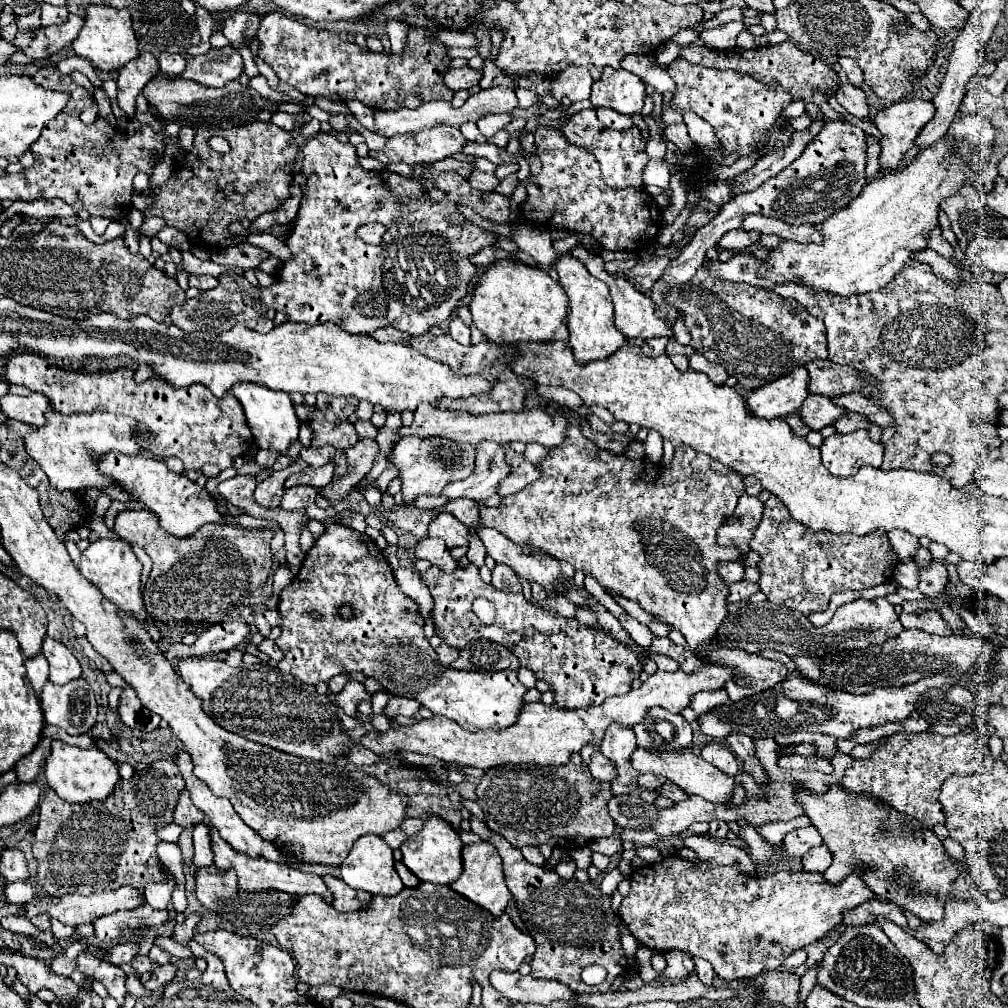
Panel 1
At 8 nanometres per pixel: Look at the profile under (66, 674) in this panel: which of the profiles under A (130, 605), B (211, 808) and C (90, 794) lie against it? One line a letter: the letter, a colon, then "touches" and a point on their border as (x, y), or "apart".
A: apart
B: apart
C: apart

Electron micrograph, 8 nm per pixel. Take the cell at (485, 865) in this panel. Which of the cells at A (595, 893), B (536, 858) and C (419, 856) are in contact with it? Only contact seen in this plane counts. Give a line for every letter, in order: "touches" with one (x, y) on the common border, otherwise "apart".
A: touches (502, 866)
B: apart
C: touches (461, 867)

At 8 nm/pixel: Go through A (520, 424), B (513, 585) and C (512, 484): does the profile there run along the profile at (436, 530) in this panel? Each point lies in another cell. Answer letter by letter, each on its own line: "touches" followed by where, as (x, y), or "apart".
A: apart
B: apart
C: apart

